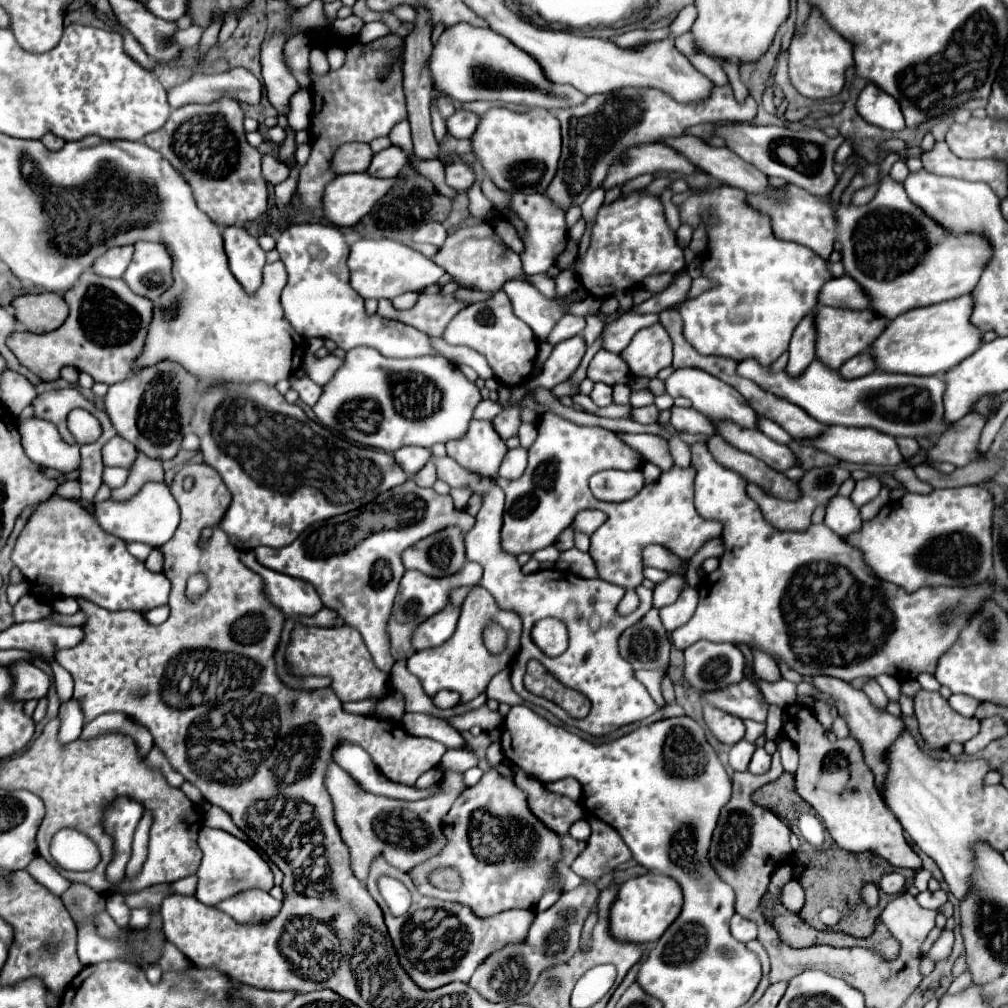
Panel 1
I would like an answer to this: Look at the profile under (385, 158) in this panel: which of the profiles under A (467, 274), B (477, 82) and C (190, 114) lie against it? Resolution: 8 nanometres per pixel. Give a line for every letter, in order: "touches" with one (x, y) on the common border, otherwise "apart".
A: apart
B: apart
C: apart

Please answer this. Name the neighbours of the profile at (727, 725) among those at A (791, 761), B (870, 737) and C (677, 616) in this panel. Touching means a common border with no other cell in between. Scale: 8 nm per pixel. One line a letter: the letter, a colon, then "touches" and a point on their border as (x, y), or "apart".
A: apart
B: apart
C: apart

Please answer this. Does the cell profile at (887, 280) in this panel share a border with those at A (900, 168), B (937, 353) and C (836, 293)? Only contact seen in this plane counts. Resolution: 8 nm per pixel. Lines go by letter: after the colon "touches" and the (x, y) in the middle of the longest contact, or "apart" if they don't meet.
A: touches (895, 179)
B: touches (930, 304)
C: touches (863, 289)

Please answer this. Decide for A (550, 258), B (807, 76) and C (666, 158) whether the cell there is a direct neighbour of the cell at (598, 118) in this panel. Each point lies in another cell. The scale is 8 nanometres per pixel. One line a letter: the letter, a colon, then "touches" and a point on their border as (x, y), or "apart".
A: touches (555, 202)
B: apart
C: touches (625, 154)

